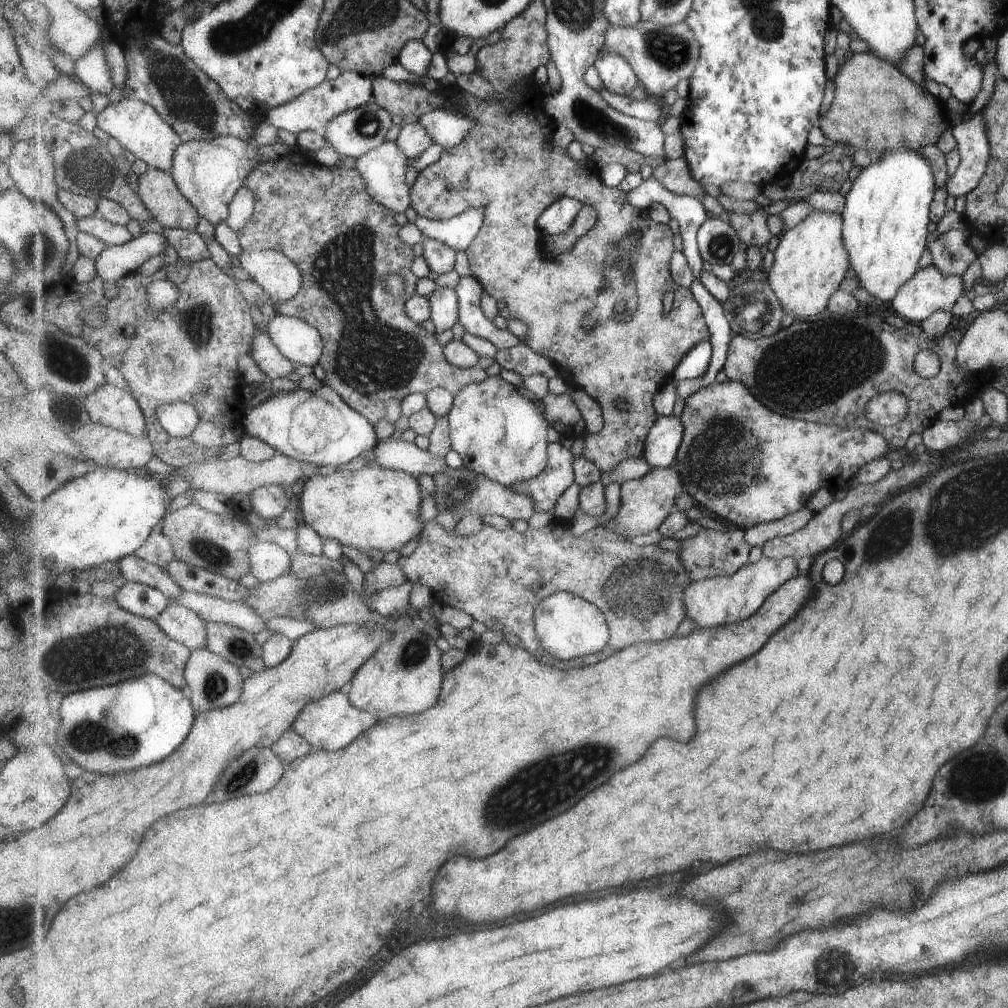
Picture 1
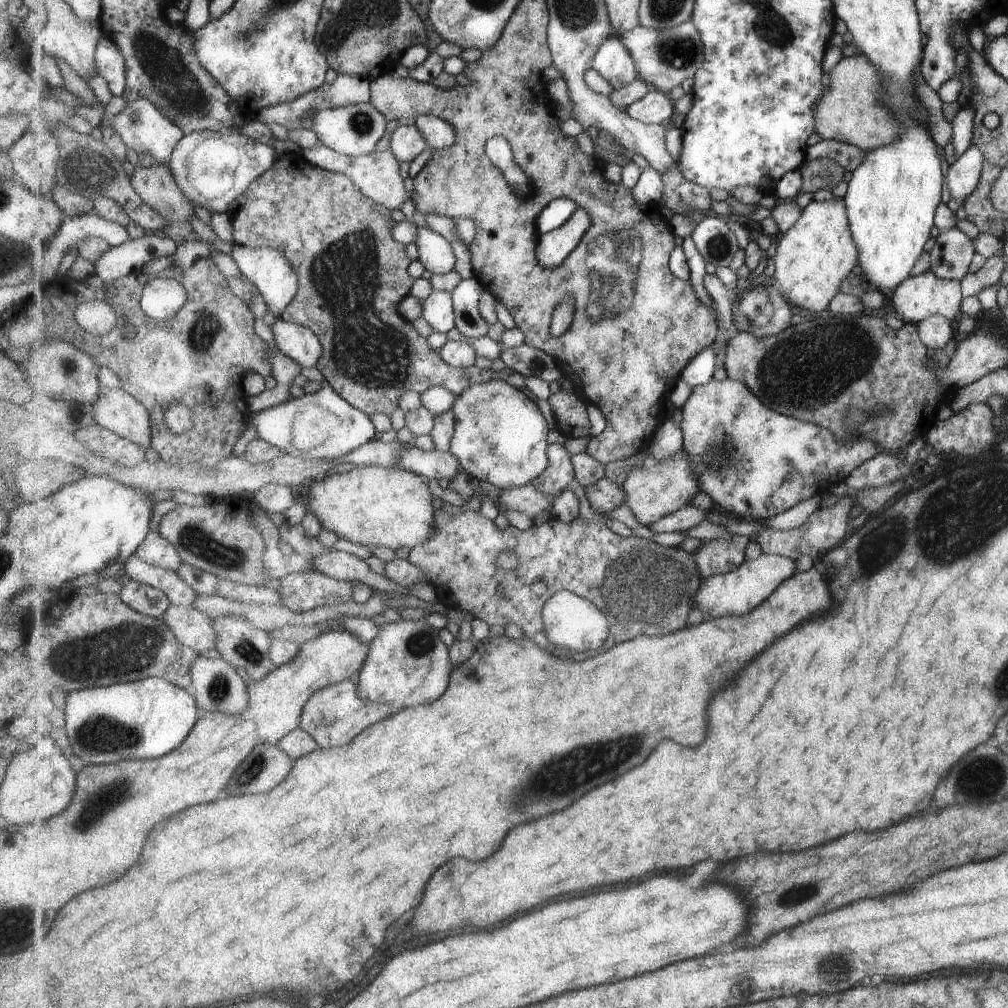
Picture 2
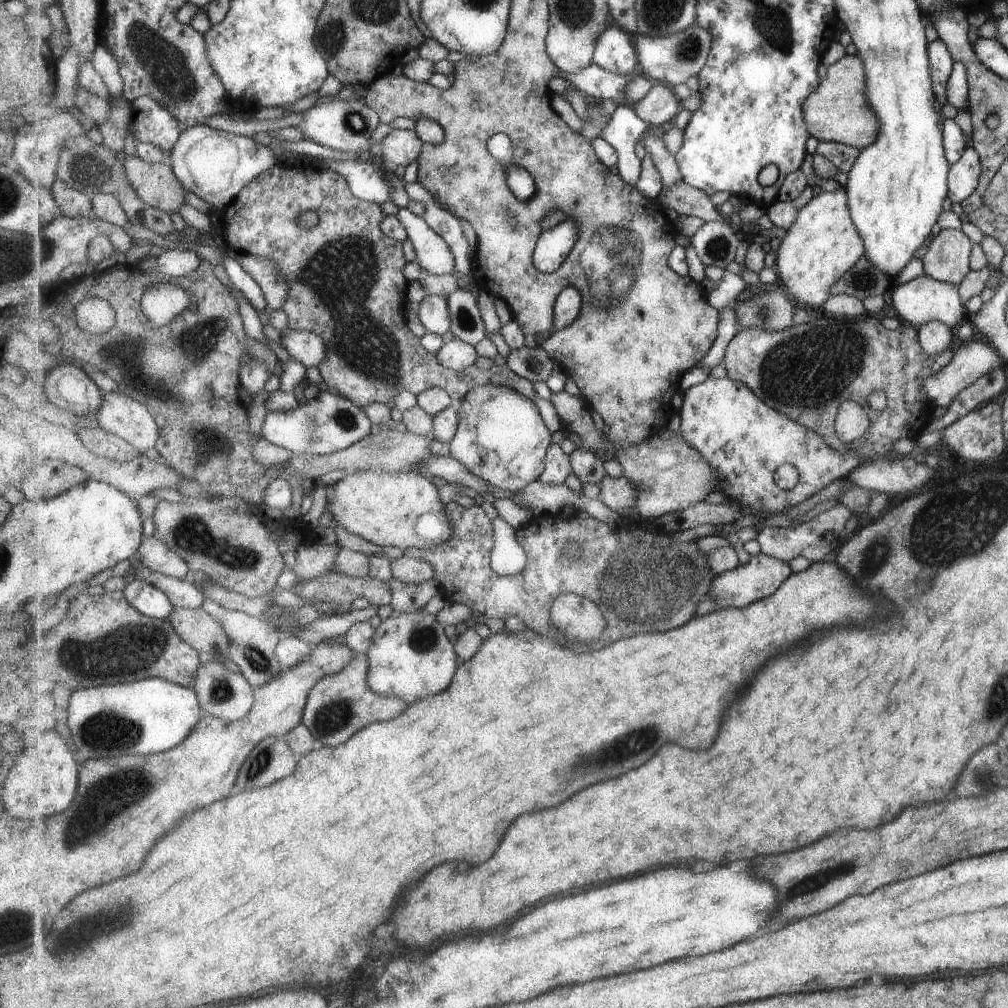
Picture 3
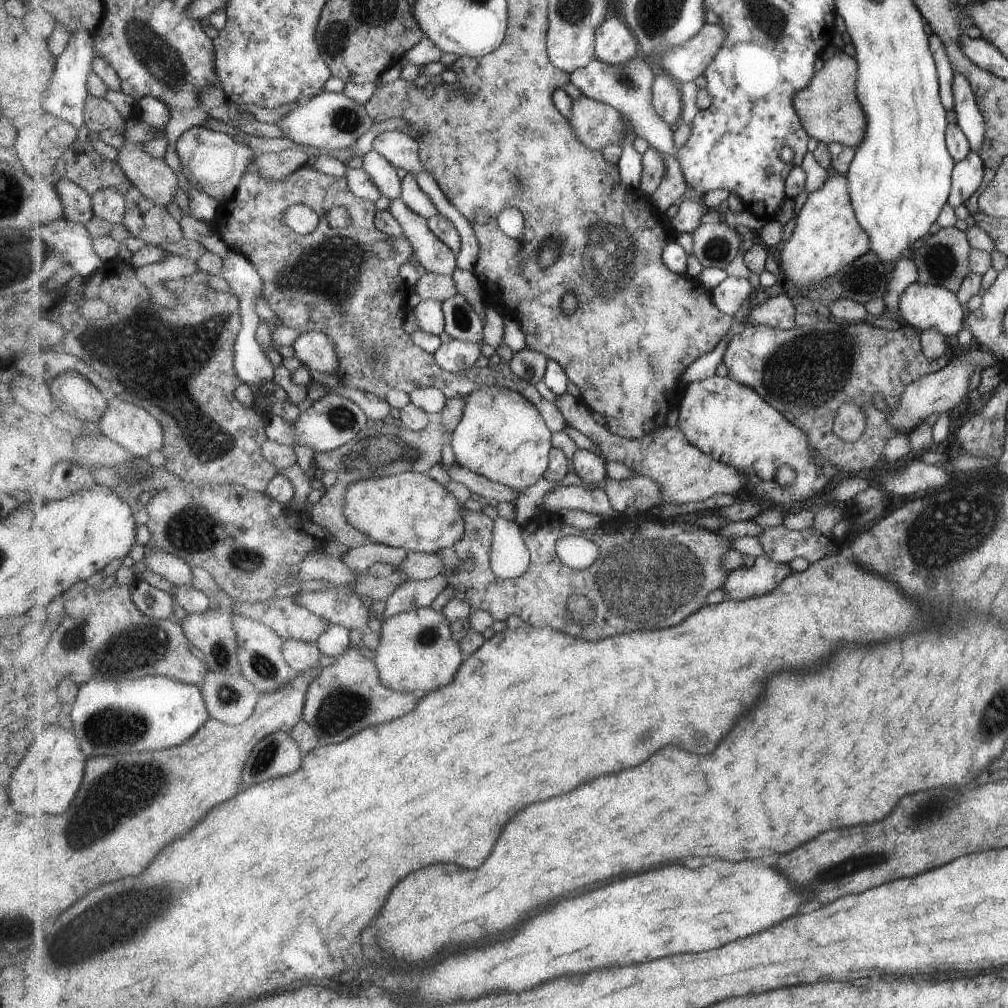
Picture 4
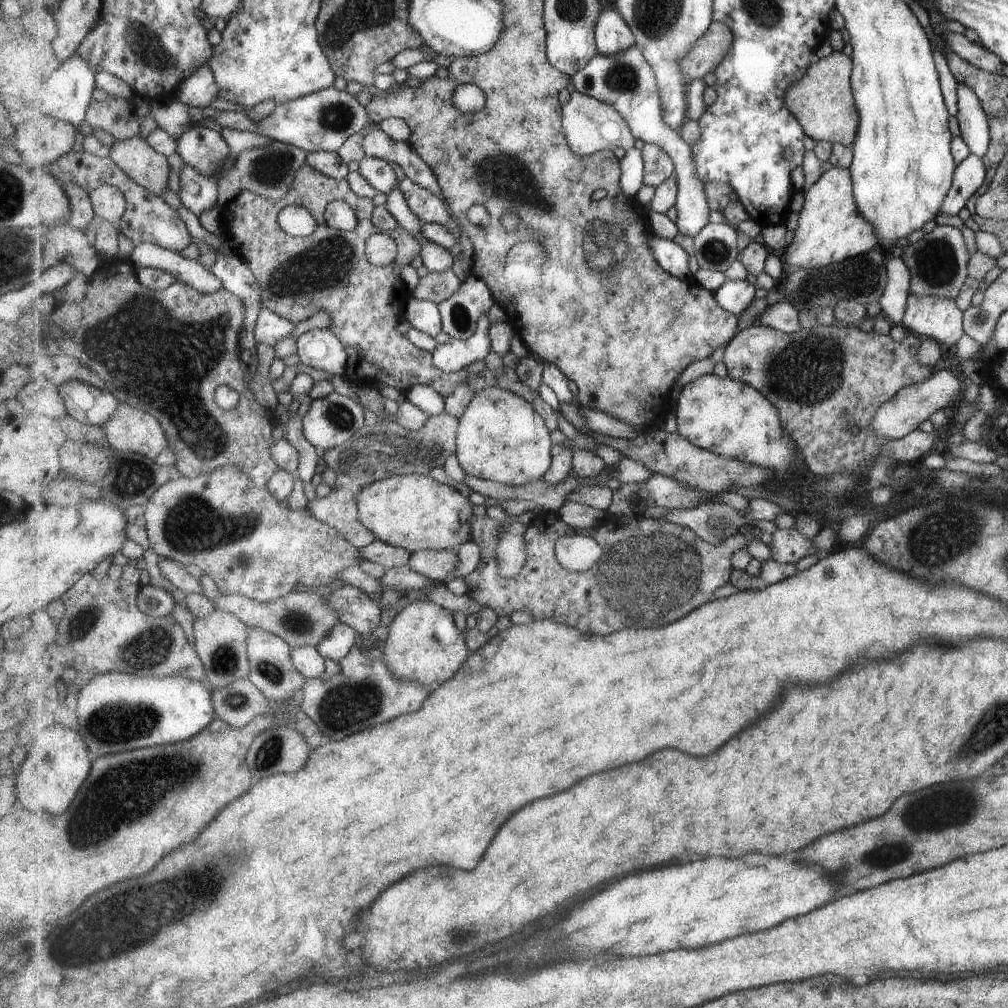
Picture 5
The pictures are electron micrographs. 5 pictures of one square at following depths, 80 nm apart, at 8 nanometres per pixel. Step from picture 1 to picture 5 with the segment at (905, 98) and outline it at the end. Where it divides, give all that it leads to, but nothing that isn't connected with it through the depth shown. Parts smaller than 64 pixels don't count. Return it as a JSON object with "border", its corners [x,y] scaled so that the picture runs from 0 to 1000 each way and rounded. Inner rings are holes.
{"border":[[[834,51],[805,63],[797,78],[793,78],[779,93],[783,107],[791,114],[803,136],[810,140],[824,140],[844,146],[849,137],[853,117],[844,86],[845,59]]]}

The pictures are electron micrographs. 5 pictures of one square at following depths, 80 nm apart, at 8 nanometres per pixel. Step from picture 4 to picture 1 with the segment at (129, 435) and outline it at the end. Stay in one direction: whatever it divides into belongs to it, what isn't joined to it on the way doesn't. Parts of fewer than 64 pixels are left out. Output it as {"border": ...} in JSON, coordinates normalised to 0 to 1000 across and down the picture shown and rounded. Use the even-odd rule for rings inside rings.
{"border":[[[104,380],[85,394],[85,404],[91,418],[141,434],[146,431],[144,410],[127,385]]]}

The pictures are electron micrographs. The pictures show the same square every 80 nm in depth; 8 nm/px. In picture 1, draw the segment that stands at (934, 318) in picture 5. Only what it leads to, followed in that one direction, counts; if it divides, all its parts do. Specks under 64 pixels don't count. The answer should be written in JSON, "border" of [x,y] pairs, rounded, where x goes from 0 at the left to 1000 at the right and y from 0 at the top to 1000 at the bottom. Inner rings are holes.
{"border":[[[926,262],[912,266],[904,277],[898,280],[890,289],[885,298],[885,306],[903,320],[912,321],[915,317],[924,313],[926,310],[935,308],[942,310],[945,301],[951,294],[954,294],[955,284],[954,274],[936,273],[935,270]]]}

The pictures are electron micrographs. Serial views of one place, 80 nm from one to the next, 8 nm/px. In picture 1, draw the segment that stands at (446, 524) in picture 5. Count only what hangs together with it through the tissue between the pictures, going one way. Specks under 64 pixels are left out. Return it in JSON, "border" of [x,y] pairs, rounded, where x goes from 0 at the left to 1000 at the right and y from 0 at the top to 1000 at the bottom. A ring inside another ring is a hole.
{"border":[[[365,460],[364,462],[360,462],[351,467],[334,465],[322,470],[313,468],[313,470],[308,471],[306,474],[302,475],[302,477],[296,501],[300,508],[300,514],[302,515],[300,520],[306,520],[320,536],[331,535],[337,542],[348,542],[359,547],[370,546],[370,544],[373,544],[374,546],[385,548],[396,546],[400,540],[404,540],[408,534],[412,534],[412,532],[418,530],[416,528],[420,528],[421,526],[422,519],[416,514],[416,500],[418,500],[418,495],[422,492],[422,489],[416,485],[416,476],[414,476],[414,473],[404,470],[403,468],[393,467],[376,460]]]}

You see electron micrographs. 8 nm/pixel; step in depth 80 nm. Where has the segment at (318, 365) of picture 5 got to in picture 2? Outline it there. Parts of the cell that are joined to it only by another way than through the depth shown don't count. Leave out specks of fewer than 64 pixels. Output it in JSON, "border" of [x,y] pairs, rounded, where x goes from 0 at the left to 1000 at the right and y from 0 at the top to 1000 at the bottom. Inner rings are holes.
{"border":[[[277,313],[273,315],[269,327],[275,344],[301,364],[313,363],[321,351],[318,335],[310,325]]]}

